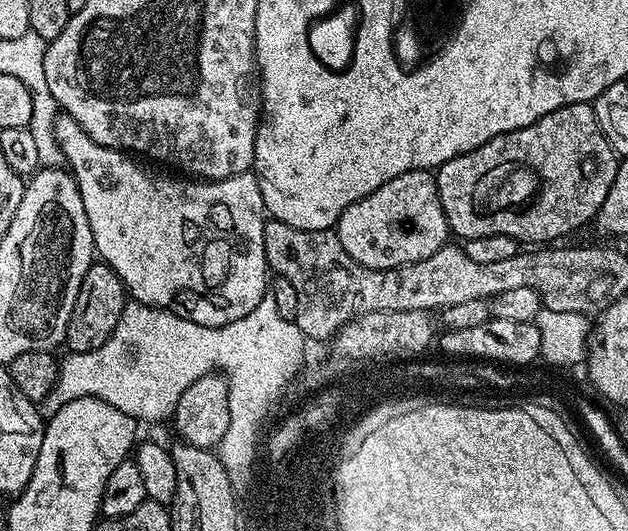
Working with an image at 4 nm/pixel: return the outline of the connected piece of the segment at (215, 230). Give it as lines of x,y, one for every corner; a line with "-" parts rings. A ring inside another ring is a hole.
63,113
57,114
55,129
56,142
60,145
60,152
64,154
67,170
75,179
76,184
80,186
82,205
86,209
86,217
90,221
90,233
95,254
107,263
110,269
114,269
114,273
118,273
118,277
124,283
125,292
135,302
145,303
151,307
161,307
163,311
172,311
178,317
182,317
186,321
194,321
203,327
221,327
230,325
230,321
238,321
242,317
246,317
246,313
250,313
250,309
254,309
254,305
258,305
258,301
262,301
265,295
269,294
270,268
266,261
266,249
264,248
266,212
260,183
252,171
211,181
197,181
192,177
171,179
168,175
155,175
154,172
147,171
143,167
145,164
137,161
131,154
98,145
98,141
91,139
82,129
82,125
78,125
78,121
74,121
74,117

